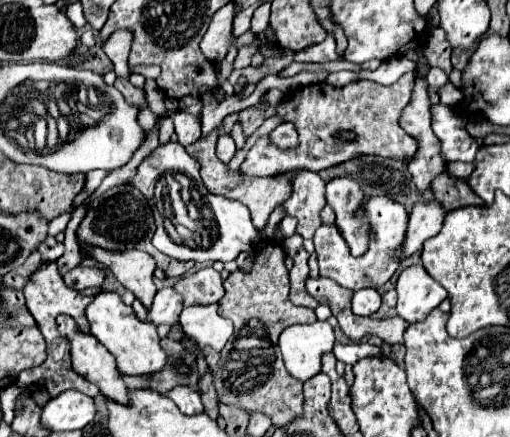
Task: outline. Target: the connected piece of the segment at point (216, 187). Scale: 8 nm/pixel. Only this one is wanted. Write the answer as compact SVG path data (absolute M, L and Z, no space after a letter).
M217 127L207 137L191 143L187 147L187 151L199 159L199 163L201 163L201 179L203 179L205 187L209 189L209 193L241 201L249 209L255 229L263 231L265 225L267 225L267 219L269 219L271 211L277 205L281 205L285 199L289 199L289 191L291 191L291 187L289 187L289 173L281 175L281 177L251 177L251 175L241 175L239 171L229 171L227 165L221 163L217 159L217 155L215 155L215 145L217 145L219 135L221 135L221 131Z

